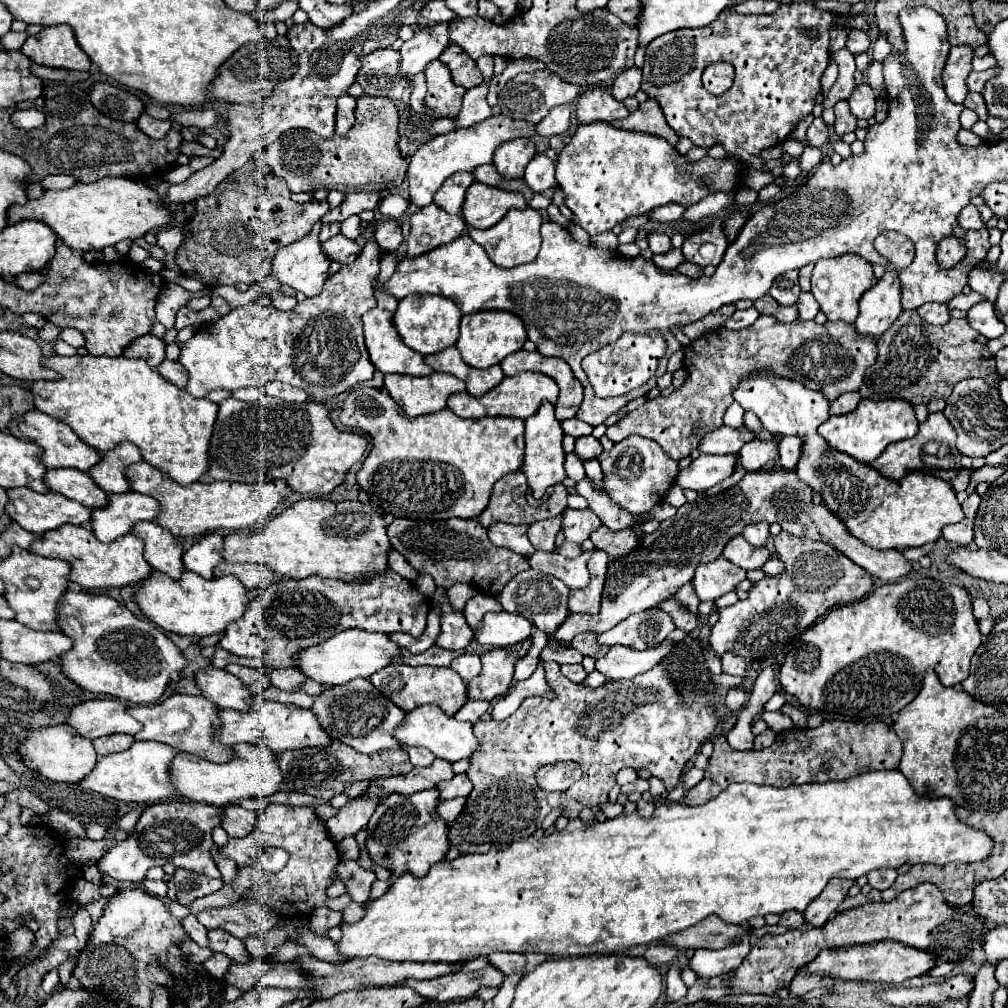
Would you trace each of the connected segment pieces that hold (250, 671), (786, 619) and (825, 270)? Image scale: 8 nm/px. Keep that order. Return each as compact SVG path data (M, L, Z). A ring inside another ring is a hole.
M228 664L226 670L230 674L234 674L236 678L242 680L244 686L248 686L254 694L262 694L264 690L270 688L270 680L262 670L256 668L248 668L248 666L240 666L240 664Z
M780 532L774 538L774 546L786 568L778 576L766 576L756 582L746 600L720 610L720 620L712 626L708 638L708 644L718 658L724 652L734 652L746 660L774 658L786 650L796 636L824 616L826 610L856 602L872 590L872 576L830 544Z
M856 254L820 260L812 270L812 296L816 298L820 310L826 314L828 320L854 322L858 316L860 296L874 284L876 284L876 276L872 274L872 264Z

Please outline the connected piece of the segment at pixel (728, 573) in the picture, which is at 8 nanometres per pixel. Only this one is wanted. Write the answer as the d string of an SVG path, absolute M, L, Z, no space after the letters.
M716 558L714 562L698 566L694 574L694 590L700 600L718 600L720 596L732 592L746 578L746 570L734 566L726 558Z

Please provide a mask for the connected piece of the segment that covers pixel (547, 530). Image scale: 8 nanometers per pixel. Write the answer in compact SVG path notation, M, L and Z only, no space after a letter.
M554 516L554 518L548 518L548 520L540 520L540 522L534 522L528 528L528 538L530 538L530 542L532 542L532 546L536 550L552 552L560 528L562 528L562 518L560 516Z

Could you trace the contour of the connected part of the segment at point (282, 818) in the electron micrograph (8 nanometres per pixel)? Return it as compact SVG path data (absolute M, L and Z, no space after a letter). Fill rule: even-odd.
M268 804L260 814L254 830L244 838L228 840L226 846L222 846L222 854L226 858L232 858L238 866L258 866L258 852L274 846L288 852L288 864L266 878L262 878L254 888L250 888L244 896L258 898L262 904L280 913L282 906L294 906L292 912L298 908L300 914L314 912L320 906L328 906L332 910L344 910L350 904L350 896L344 894L340 898L328 898L326 888L334 880L334 868L340 860L340 854L336 850L336 844L328 838L324 822L314 814L312 808L292 808L292 806L278 806Z

